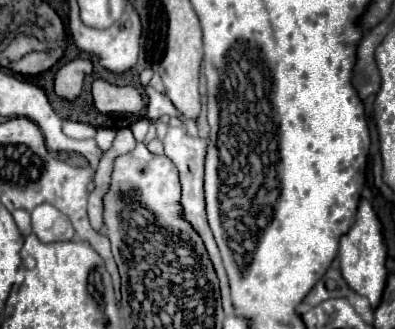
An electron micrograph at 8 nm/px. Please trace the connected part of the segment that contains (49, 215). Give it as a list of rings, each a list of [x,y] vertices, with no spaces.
[[[40,205],[32,211],[32,229],[40,241],[70,241],[74,229],[70,223],[58,223],[58,211],[48,205]]]

